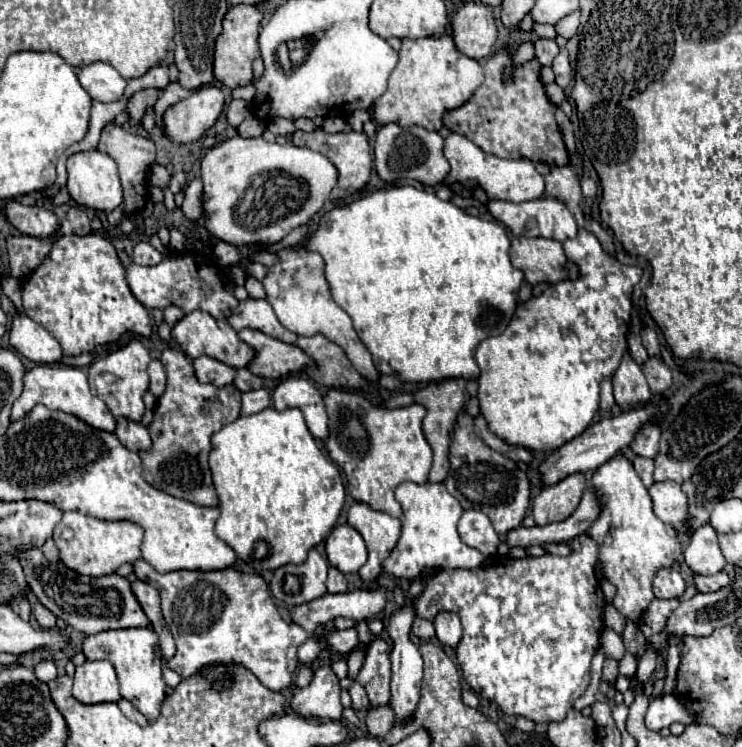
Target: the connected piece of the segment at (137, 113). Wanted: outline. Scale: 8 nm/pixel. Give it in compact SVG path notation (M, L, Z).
M151 87L151 89L141 89L137 93L133 93L127 101L127 107L125 107L125 113L129 115L129 121L131 123L141 123L147 109L155 105L155 101L161 97L163 89L157 89L157 87Z

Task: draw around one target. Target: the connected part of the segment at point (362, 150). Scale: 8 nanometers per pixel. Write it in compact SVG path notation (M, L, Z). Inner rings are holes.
M317 129L313 133L295 131L293 133L293 143L295 145L301 145L301 147L309 147L313 151L319 151L325 157L329 157L333 161L333 165L337 165L339 181L337 181L337 187L333 189L331 197L329 197L333 203L345 201L347 197L359 193L367 185L369 175L371 175L371 169L373 169L373 153L371 153L371 147L367 143L367 135L365 133L355 133L355 131L343 133L341 131L341 133L335 133L335 135L329 135L329 133L323 133L321 129Z

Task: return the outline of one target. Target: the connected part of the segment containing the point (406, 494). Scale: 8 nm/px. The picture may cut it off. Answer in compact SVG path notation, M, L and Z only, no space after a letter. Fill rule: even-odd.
M405 481L395 491L397 501L403 507L403 529L399 543L391 551L391 555L383 563L383 571L393 573L399 579L415 579L427 567L441 567L441 569L475 569L479 567L485 557L465 545L457 533L457 521L463 513L461 503L445 489L443 483L425 483L417 485Z

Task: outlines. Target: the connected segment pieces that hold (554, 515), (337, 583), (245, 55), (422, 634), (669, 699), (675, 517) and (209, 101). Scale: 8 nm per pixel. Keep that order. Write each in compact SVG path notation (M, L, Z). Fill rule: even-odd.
M583 473L569 475L555 485L543 487L533 499L533 519L537 525L549 525L565 521L579 505L583 491L587 489L587 477Z
M329 567L327 591L329 593L345 593L347 591L347 579L345 579L345 575L339 569L335 569L335 567Z
M233 5L225 19L223 19L223 33L217 37L215 43L215 79L229 87L241 87L249 85L253 81L251 65L259 57L259 45L257 45L257 35L259 35L259 25L261 25L263 13L259 11L257 5Z
M417 617L417 619L413 621L413 635L417 635L417 637L419 637L419 639L423 639L423 641L429 641L429 639L435 635L433 623Z
M673 695L651 699L647 715L645 715L645 725L651 731L661 731L663 727L669 727L675 721L689 725L693 719L689 717L689 713L685 713L685 707Z
M675 481L653 483L649 487L649 495L653 499L653 511L663 523L673 525L679 533L689 531L689 501L681 491L681 485Z
M211 85L193 91L187 99L175 103L165 113L165 135L175 143L197 141L211 129L225 107L225 93Z

